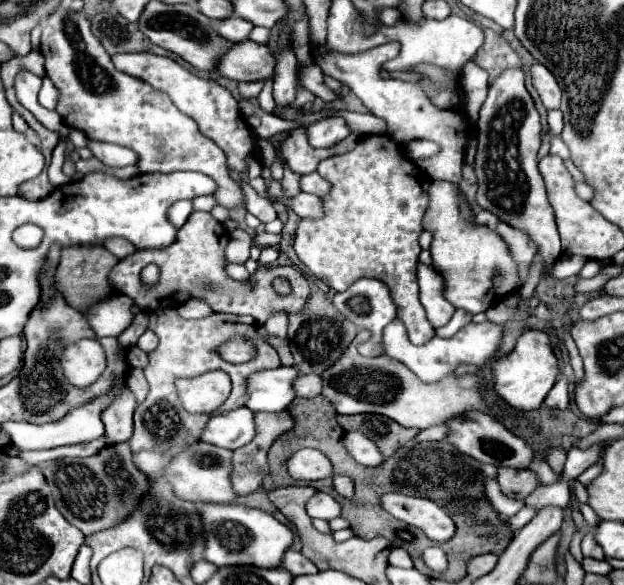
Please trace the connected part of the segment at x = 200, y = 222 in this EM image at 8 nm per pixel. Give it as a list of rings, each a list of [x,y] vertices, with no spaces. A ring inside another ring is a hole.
[[[194,211],[190,219],[186,221],[184,227],[180,227],[176,239],[172,245],[164,249],[140,249],[136,255],[118,261],[109,275],[109,283],[113,288],[121,293],[131,297],[135,303],[148,311],[155,311],[160,306],[160,300],[157,297],[170,295],[172,293],[172,304],[187,301],[191,298],[204,299],[215,313],[227,313],[234,315],[252,315],[258,323],[266,323],[272,311],[282,309],[286,313],[296,313],[304,307],[308,295],[310,295],[310,285],[306,277],[296,271],[294,267],[260,267],[254,277],[254,289],[246,287],[244,282],[238,282],[230,279],[224,271],[224,247],[228,245],[228,231],[222,223],[218,223],[210,213]],[[146,265],[158,265],[160,269],[160,279],[154,285],[154,291],[142,283],[142,269]],[[274,279],[286,279],[292,285],[290,295],[280,295],[274,291],[272,281]]]

